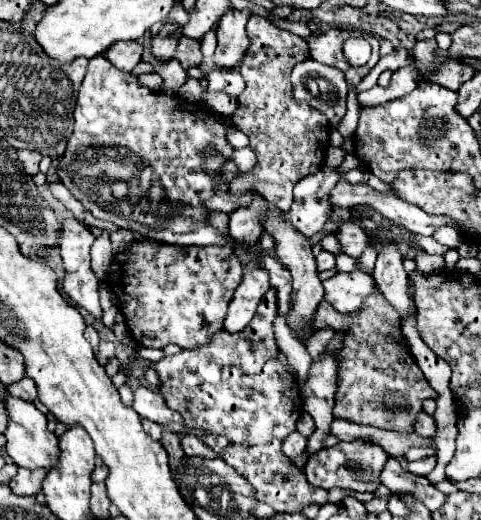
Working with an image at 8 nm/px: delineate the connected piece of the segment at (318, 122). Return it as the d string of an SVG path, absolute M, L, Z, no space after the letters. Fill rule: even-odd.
M261 16L249 20L247 34L251 44L239 66L247 88L237 98L237 110L231 114L231 122L249 136L249 148L257 154L257 164L251 172L237 172L231 188L235 194L253 188L253 192L259 192L271 206L289 212L295 184L317 172L323 164L323 144L329 144L329 122L323 112L291 98L291 68L299 64L299 60L311 58L307 42L291 32L279 30Z

